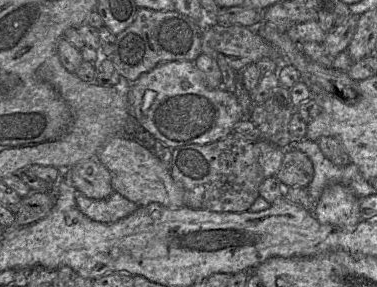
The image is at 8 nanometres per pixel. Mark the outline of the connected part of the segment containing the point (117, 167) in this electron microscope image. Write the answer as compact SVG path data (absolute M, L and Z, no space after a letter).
M123 134L108 139L96 158L109 170L115 192L138 206L159 203L167 208L180 208L184 204L184 191L174 181L170 169L150 150L133 138Z

